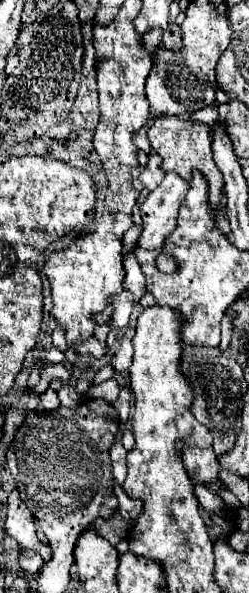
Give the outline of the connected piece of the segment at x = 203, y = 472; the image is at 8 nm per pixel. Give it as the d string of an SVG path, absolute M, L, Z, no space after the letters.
M186 447L184 453L184 469L194 485L208 485L218 481L218 459L212 449L198 449L198 447Z

